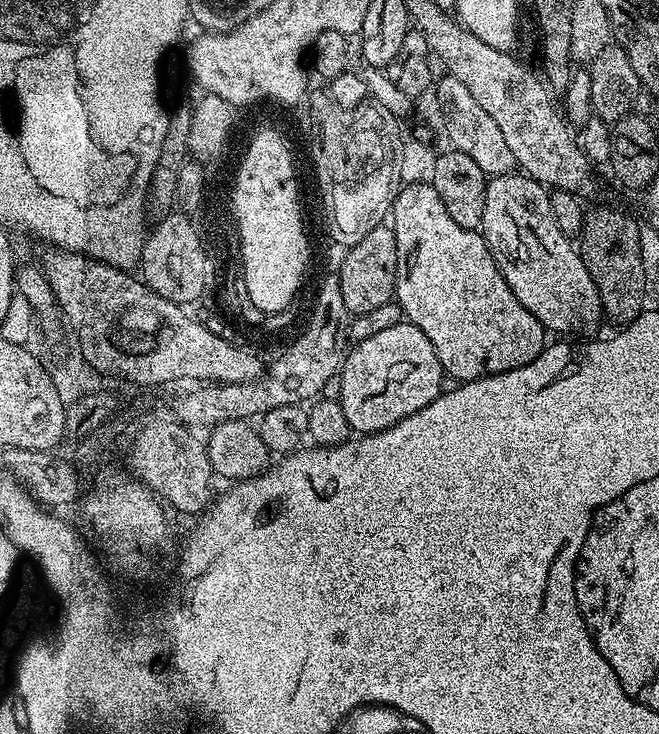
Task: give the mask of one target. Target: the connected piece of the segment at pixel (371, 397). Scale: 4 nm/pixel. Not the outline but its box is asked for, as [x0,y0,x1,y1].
[339,322,444,433]

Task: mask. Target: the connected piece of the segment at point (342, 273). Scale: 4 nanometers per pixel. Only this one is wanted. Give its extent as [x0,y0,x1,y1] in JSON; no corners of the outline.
[338,224,398,316]

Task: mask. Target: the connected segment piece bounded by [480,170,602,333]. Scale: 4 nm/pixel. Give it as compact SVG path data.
M516 170L505 176L491 177L484 195L480 228L502 278L506 278L506 286L514 290L514 298L518 298L518 302L538 318L545 330L549 333L588 332L599 326L602 313L594 278L590 278L590 270L586 270L586 262L582 262L577 245L558 230L554 210L550 210L550 192L545 185Z

